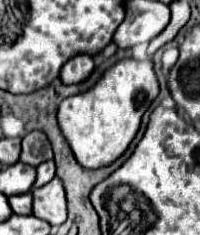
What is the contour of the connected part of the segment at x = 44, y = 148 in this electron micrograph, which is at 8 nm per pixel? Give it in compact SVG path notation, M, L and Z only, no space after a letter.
M31 131L23 137L23 151L21 151L21 161L37 167L43 161L49 161L53 157L51 143L43 131Z

